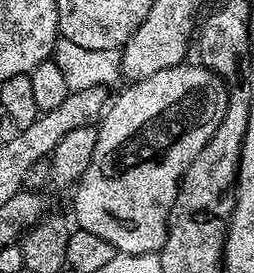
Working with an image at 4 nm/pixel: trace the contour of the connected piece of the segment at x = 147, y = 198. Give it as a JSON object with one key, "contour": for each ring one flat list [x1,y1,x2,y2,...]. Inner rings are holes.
{"contour":[[184,62,169,66,169,70,157,70,157,74,149,74,149,78,128,83,126,87,116,100,114,97,106,105,98,121,97,146,93,149,89,170,85,170,85,174,73,188,73,220,78,227,97,234,97,238,105,238,105,242,109,242,116,253,158,253,163,249,167,237,167,223,171,217,175,195,179,192,179,182,193,158,201,154,205,142,213,138,213,130,221,126,221,118,225,116,227,109,229,85,202,64]]}

